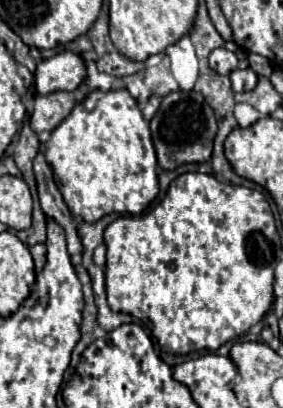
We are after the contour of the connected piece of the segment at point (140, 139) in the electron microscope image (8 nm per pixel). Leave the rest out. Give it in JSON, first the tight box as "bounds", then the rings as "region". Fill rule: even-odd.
{"bounds":[45,91,159,223],"region":[[[91,91],[87,101],[81,101],[73,111],[51,131],[45,143],[45,159],[55,173],[55,181],[63,193],[63,199],[71,215],[81,217],[85,223],[95,223],[109,213],[139,215],[159,193],[157,181],[157,157],[151,143],[149,123],[143,119],[137,101],[125,91]]]}

